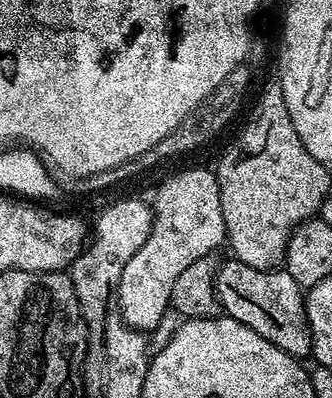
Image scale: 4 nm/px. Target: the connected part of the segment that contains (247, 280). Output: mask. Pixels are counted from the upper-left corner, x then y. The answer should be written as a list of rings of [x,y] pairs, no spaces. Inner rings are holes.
[[[227,259],[226,262],[223,260],[218,266],[218,274],[214,276],[214,290],[218,292],[218,303],[225,316],[252,327],[252,331],[256,331],[256,335],[264,335],[264,339],[268,339],[268,343],[280,347],[280,351],[284,351],[288,355],[299,359],[310,357],[310,332],[302,302],[304,290],[301,285],[296,283],[296,279],[292,279],[292,275],[286,273],[285,268],[257,269],[233,259]]]

